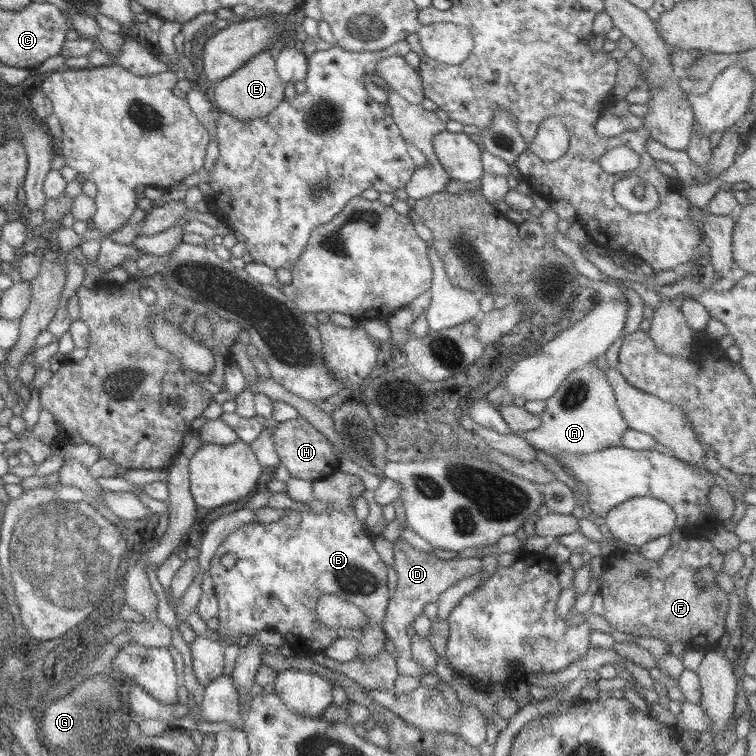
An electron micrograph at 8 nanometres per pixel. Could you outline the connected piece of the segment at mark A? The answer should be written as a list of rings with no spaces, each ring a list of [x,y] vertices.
[[[595,362],[569,372],[558,390],[545,402],[538,418],[539,427],[522,435],[522,440],[533,449],[555,458],[563,454],[576,456],[618,447],[621,434],[627,430],[605,374],[595,366]]]

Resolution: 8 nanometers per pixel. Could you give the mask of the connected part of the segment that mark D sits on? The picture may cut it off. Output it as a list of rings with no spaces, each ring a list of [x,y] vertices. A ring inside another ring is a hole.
[[[397,539],[393,544],[393,568],[397,575],[397,583],[390,591],[389,600],[381,619],[383,634],[391,640],[396,652],[397,670],[399,674],[420,678],[429,673],[423,673],[421,666],[415,664],[415,658],[411,658],[410,638],[405,630],[415,620],[416,616],[422,614],[423,606],[429,602],[435,602],[439,594],[448,586],[453,586],[461,578],[467,578],[482,570],[479,557],[453,558],[441,560],[434,554],[413,549],[405,541]]]

